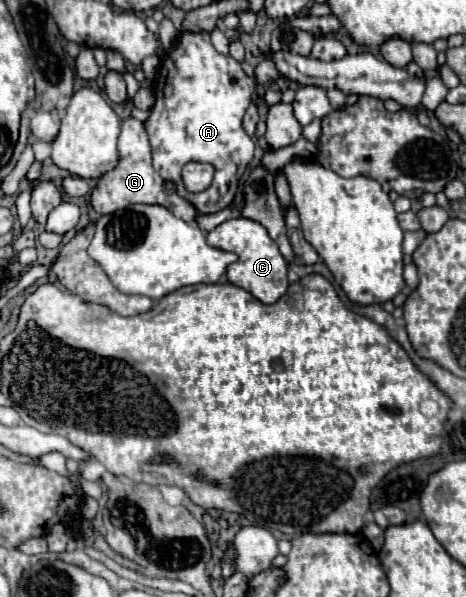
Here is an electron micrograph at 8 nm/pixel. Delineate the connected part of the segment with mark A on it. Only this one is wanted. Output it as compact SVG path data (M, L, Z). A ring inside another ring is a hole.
M184 30L176 46L164 56L162 68L154 80L154 106L144 128L152 148L152 166L164 178L176 184L176 192L192 202L200 214L220 212L226 204L230 178L240 164L250 164L254 140L242 128L242 116L252 100L254 80L242 66L214 50L210 32ZM186 162L210 162L216 168L214 182L208 190L190 194L182 184L182 166Z

